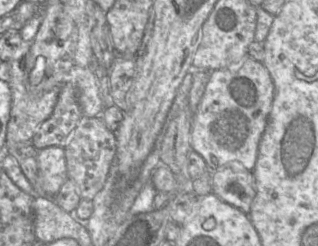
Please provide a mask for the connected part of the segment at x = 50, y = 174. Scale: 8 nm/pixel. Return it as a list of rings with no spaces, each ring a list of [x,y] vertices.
[[[52,146],[38,150],[37,162],[43,193],[54,197],[68,180],[64,149]]]

